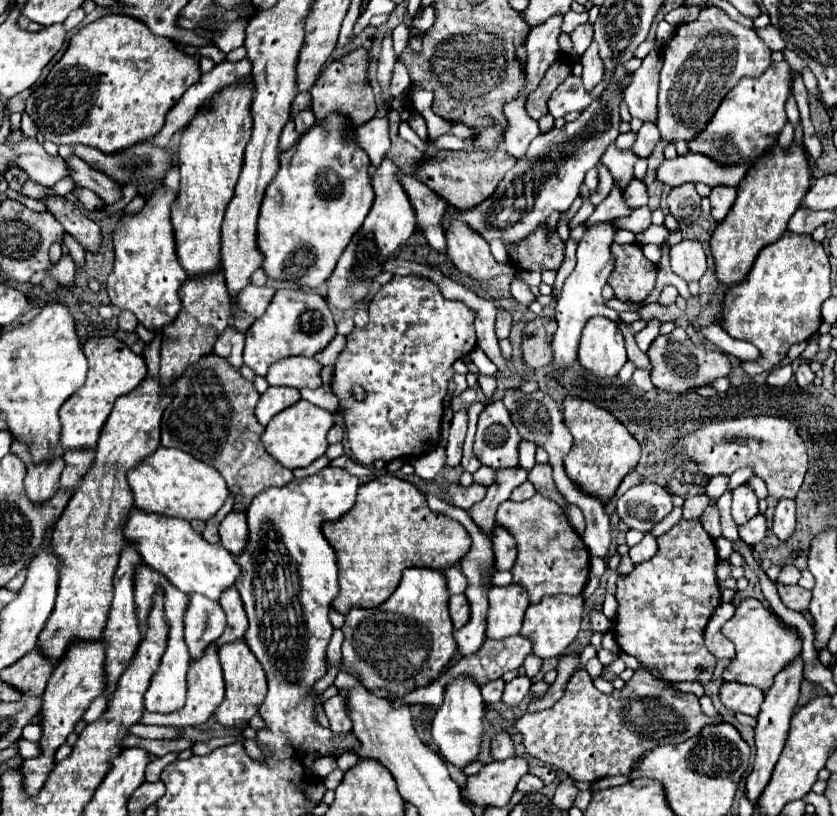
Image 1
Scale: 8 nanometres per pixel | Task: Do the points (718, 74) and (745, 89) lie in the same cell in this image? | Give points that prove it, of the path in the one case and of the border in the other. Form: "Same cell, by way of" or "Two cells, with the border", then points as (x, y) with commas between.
Two cells, with the border (705, 129), (705, 127), (708, 127), (709, 121), (715, 115), (715, 111), (719, 108), (725, 95), (743, 77), (755, 78), (763, 75), (772, 62)

